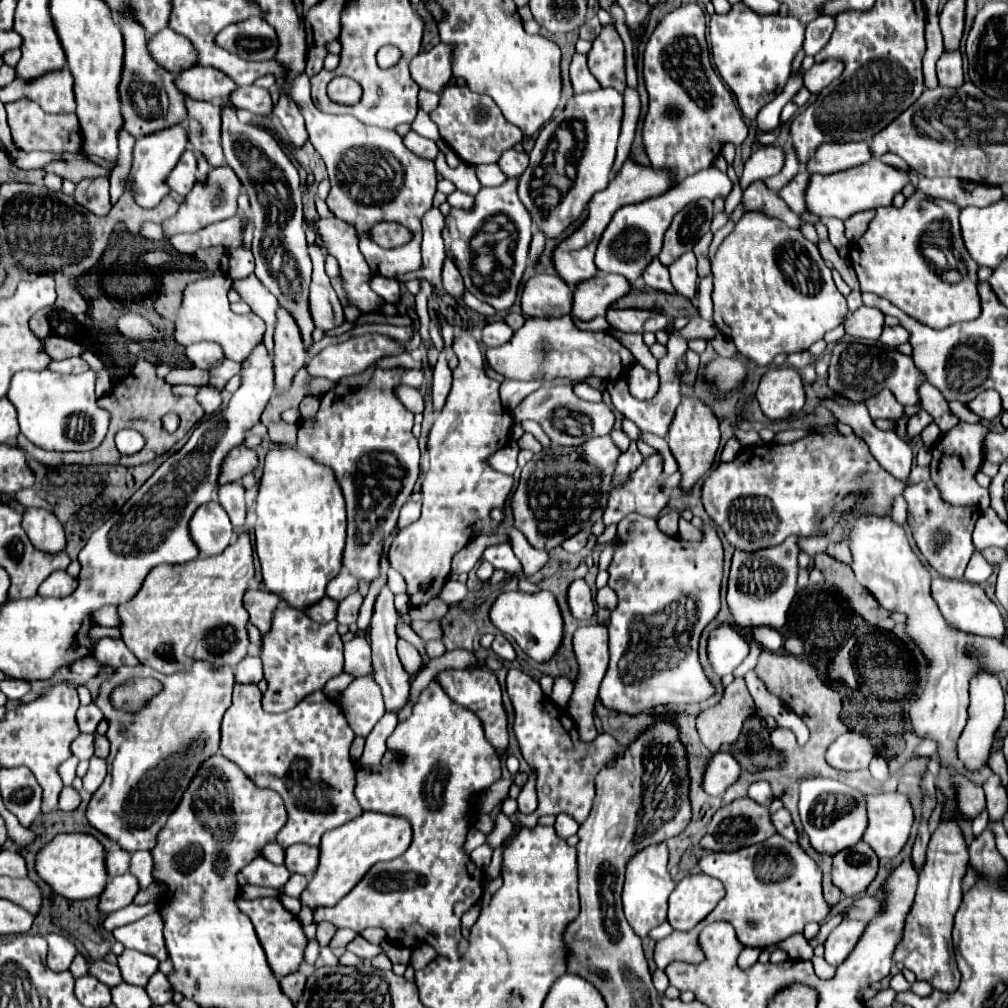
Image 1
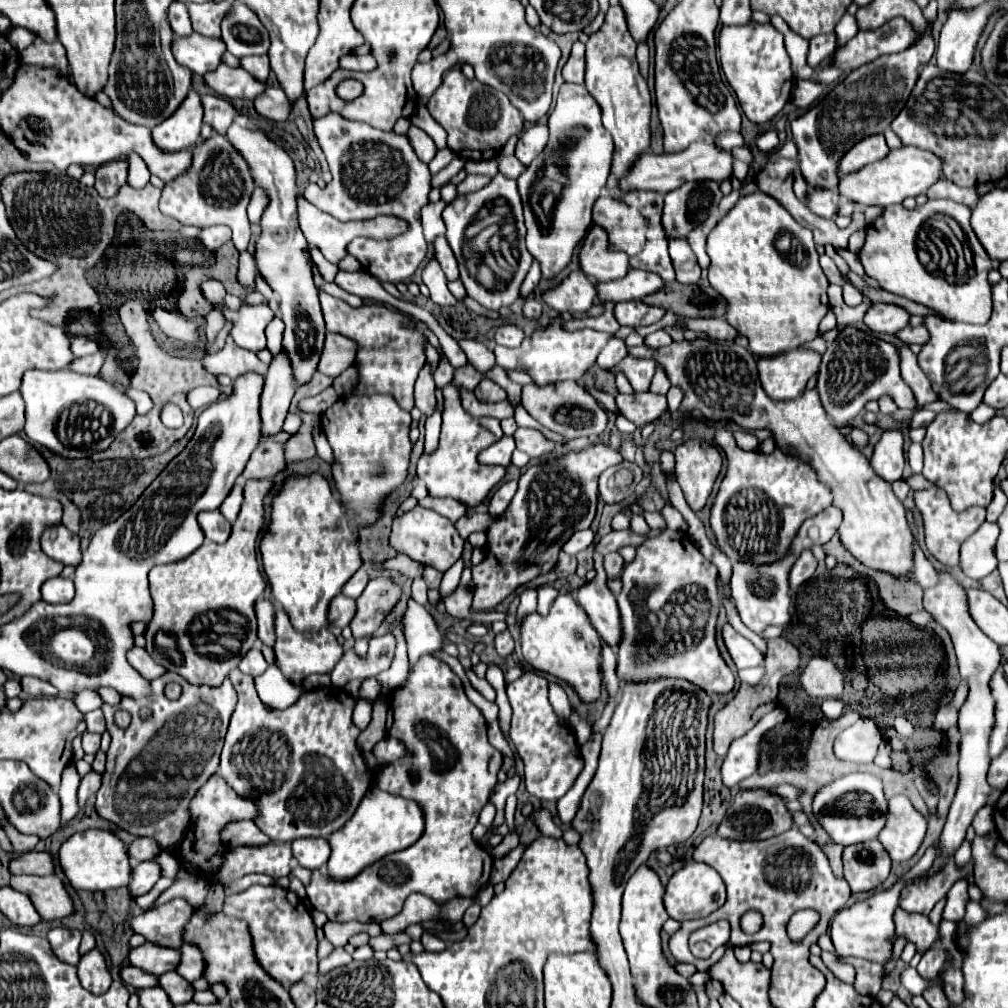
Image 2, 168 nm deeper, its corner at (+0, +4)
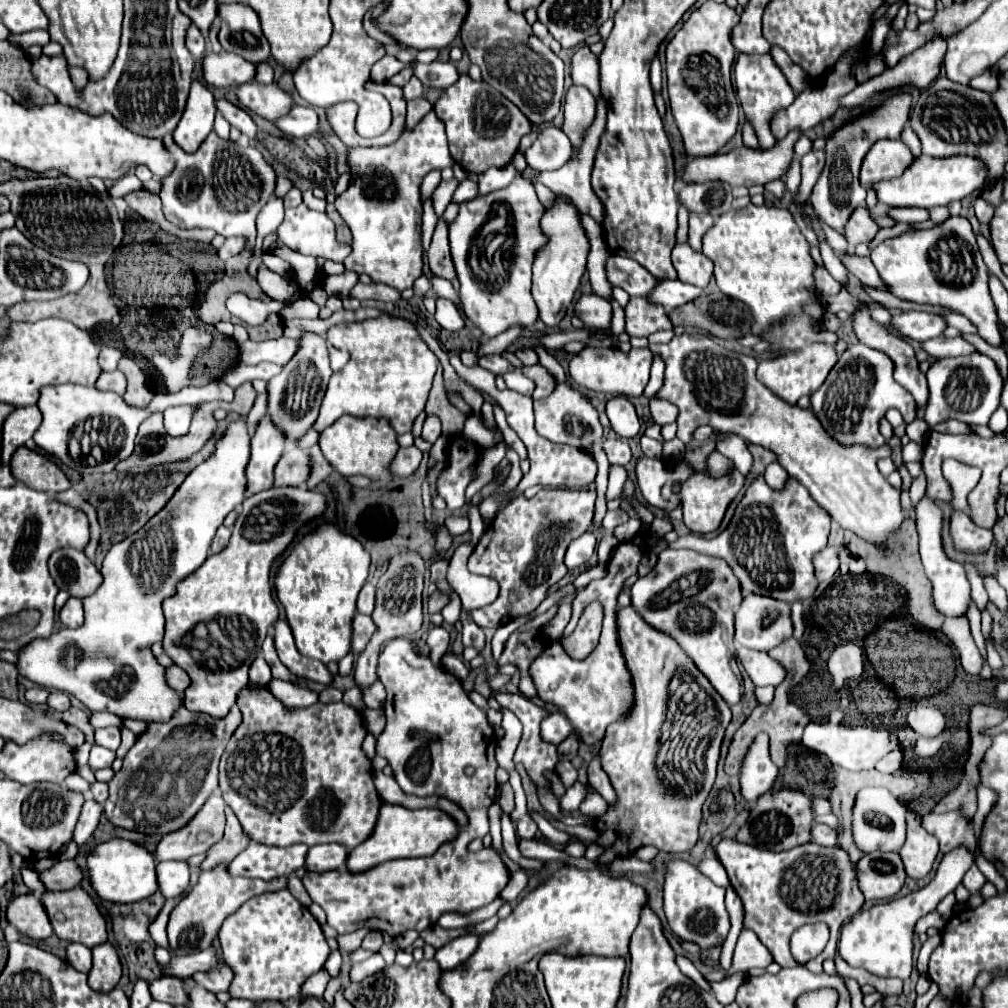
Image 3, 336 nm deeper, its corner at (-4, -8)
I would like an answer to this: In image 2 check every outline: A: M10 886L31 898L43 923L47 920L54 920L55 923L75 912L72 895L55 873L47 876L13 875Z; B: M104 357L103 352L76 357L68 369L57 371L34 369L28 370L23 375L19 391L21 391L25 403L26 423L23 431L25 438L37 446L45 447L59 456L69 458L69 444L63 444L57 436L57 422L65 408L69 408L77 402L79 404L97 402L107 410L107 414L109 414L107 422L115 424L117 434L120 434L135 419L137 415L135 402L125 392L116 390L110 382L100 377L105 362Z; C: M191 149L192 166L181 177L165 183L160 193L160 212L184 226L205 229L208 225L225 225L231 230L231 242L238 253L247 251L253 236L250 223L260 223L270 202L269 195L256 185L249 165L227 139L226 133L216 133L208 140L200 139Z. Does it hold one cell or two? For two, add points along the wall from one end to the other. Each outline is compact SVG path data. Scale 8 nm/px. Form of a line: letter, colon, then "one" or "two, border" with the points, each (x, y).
A: one
B: two, border (68, 369), (84, 373), (99, 376)
C: two, border (256, 185), (250, 195), (246, 208), (247, 219), (250, 222)

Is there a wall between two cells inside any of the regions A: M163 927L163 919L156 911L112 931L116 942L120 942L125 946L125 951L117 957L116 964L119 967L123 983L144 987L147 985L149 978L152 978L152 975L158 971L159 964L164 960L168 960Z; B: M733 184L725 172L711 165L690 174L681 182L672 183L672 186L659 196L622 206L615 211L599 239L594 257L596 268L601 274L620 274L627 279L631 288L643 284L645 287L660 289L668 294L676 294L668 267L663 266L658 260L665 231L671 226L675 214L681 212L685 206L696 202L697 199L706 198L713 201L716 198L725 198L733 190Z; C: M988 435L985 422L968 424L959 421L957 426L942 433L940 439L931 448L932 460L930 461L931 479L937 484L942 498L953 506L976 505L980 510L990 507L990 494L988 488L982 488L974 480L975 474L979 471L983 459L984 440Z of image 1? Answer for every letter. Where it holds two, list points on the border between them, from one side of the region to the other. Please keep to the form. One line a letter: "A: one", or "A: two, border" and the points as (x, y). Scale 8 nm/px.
A: two, border (125, 949), (136, 949), (152, 955), (159, 963)
B: two, border (657, 259), (653, 259), (644, 268), (640, 279), (642, 283)
C: one

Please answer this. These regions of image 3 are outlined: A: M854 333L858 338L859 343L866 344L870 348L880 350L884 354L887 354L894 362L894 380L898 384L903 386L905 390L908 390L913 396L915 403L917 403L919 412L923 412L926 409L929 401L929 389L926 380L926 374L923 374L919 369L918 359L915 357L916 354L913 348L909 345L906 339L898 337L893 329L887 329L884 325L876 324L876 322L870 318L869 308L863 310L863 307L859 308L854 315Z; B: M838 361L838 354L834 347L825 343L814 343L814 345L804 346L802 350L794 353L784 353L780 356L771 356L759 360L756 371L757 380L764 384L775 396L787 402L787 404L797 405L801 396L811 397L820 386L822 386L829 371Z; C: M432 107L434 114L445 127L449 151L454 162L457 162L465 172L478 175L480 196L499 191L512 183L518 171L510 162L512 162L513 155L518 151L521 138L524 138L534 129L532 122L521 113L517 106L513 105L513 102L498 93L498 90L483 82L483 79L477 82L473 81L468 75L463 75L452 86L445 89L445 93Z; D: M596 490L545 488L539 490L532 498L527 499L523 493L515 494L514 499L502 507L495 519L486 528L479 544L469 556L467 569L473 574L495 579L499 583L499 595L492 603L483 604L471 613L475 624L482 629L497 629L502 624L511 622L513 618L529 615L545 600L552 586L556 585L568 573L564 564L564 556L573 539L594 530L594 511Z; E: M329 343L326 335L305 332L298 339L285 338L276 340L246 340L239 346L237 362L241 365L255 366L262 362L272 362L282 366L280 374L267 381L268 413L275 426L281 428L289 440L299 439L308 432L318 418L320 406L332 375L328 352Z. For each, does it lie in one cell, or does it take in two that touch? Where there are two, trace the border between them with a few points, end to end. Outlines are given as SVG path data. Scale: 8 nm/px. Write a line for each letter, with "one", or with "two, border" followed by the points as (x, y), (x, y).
A: one
B: one
C: two, border (509, 164), (500, 168), (486, 169), (478, 175)
D: one
E: two, border (298, 339), (296, 352), (282, 367)

